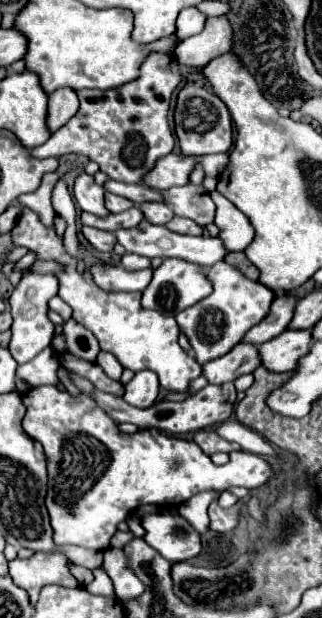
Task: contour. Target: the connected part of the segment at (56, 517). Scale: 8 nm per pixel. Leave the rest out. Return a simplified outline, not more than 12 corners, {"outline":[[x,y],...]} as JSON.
{"outline":[[24,393],[48,459],[54,543],[106,549],[117,599],[146,585],[110,547],[140,505],[274,479],[158,429],[124,435],[86,393]]}

